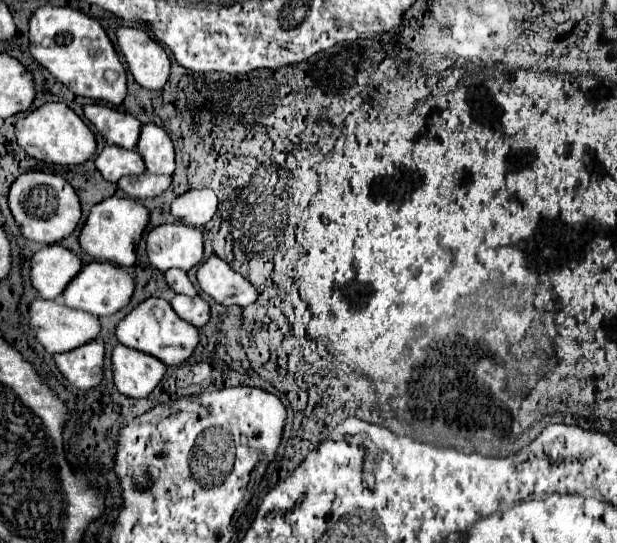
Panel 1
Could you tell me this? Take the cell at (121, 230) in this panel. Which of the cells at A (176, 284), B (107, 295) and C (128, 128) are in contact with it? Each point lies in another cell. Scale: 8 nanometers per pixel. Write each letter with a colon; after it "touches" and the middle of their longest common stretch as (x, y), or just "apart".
A: apart
B: touches (111, 263)
C: apart

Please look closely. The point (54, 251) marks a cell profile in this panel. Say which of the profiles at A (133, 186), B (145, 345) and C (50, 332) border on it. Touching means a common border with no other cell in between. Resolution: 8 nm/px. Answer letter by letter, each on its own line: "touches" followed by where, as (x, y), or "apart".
A: apart
B: apart
C: touches (48, 299)

